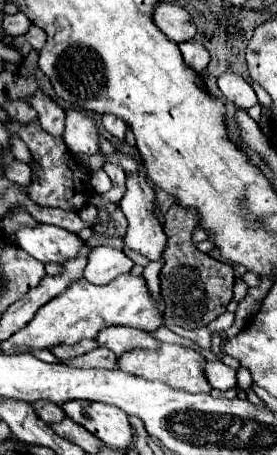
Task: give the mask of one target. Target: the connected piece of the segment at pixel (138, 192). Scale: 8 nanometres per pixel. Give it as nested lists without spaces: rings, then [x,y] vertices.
[[[129,173],[127,175],[127,191],[125,191],[123,199],[119,201],[119,207],[121,207],[121,211],[125,213],[125,217],[129,221],[127,235],[123,239],[125,245],[131,247],[133,251],[145,255],[151,261],[161,259],[167,237],[163,233],[159,217],[155,215],[155,191],[153,191],[153,187],[149,185],[149,181],[147,181],[147,177],[143,173]]]

